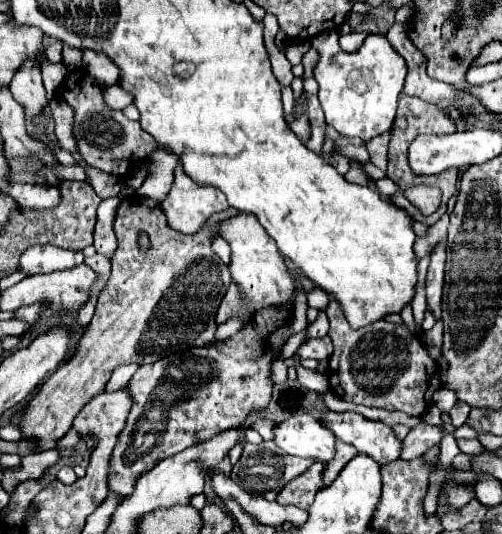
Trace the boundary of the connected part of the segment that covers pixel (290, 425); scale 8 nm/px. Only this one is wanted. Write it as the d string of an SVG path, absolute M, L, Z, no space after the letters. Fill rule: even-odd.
M293 415L275 427L275 443L289 455L329 463L335 457L335 435L311 415Z

